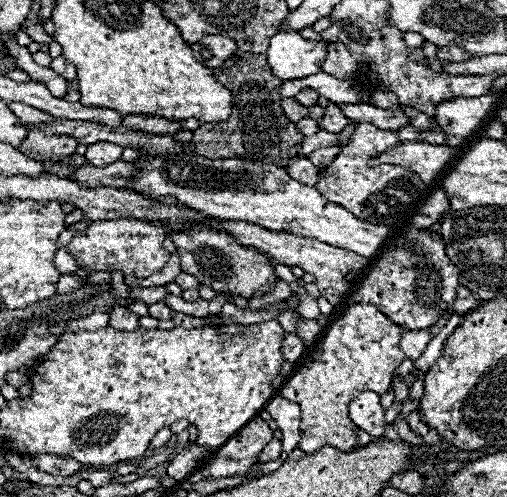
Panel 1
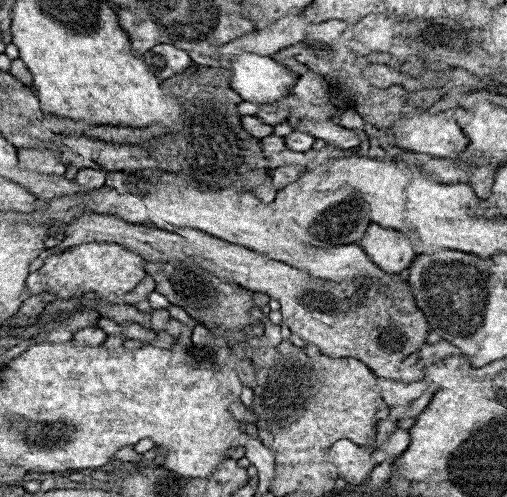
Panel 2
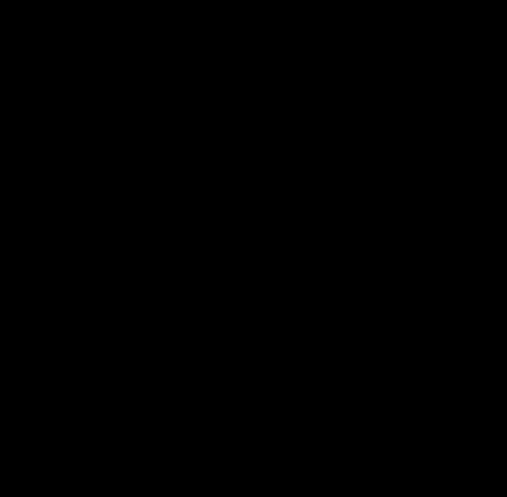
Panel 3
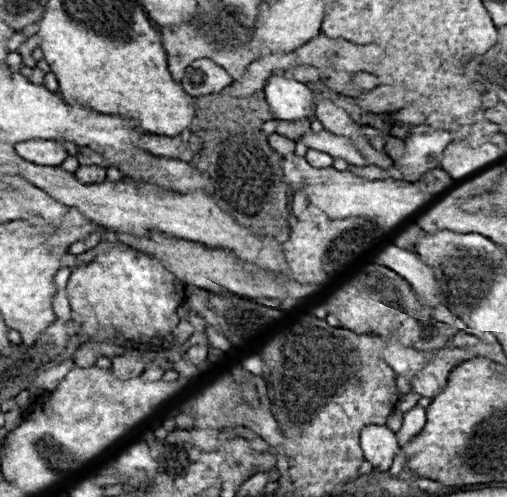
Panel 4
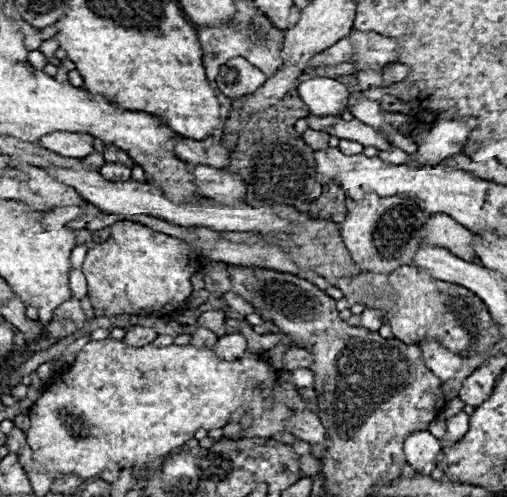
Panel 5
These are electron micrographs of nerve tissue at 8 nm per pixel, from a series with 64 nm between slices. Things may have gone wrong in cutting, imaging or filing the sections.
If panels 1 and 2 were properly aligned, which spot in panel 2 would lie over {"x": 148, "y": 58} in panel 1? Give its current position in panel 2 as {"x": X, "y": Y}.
{"x": 102, "y": 64}

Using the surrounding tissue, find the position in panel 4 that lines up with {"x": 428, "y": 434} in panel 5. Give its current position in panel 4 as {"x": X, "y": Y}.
{"x": 384, "y": 428}

